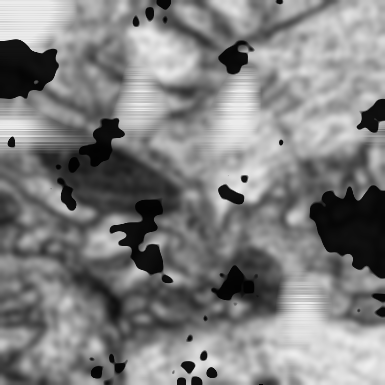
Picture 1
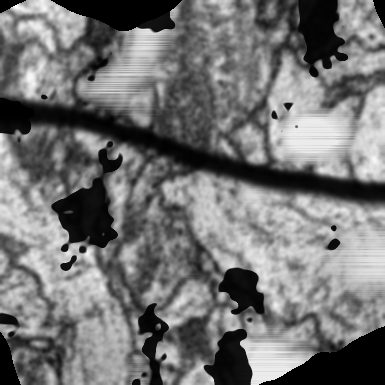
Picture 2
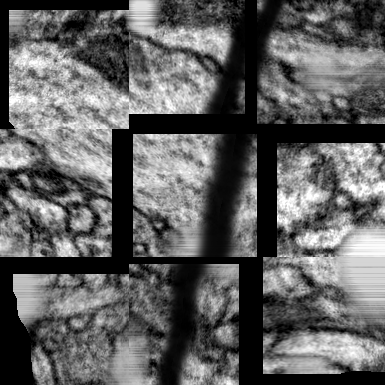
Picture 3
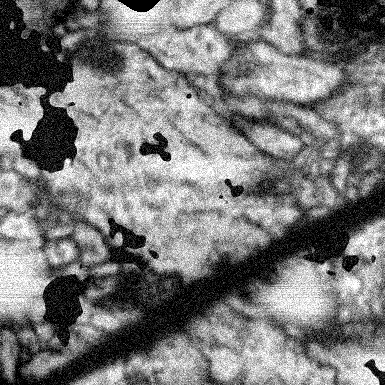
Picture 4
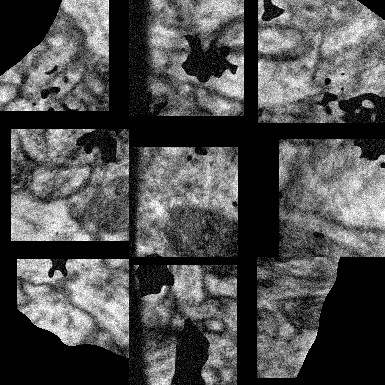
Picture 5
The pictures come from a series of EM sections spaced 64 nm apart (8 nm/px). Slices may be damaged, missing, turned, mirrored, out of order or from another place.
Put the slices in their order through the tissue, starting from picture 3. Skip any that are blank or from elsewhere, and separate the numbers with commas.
3, 4, 2, 1, 5

